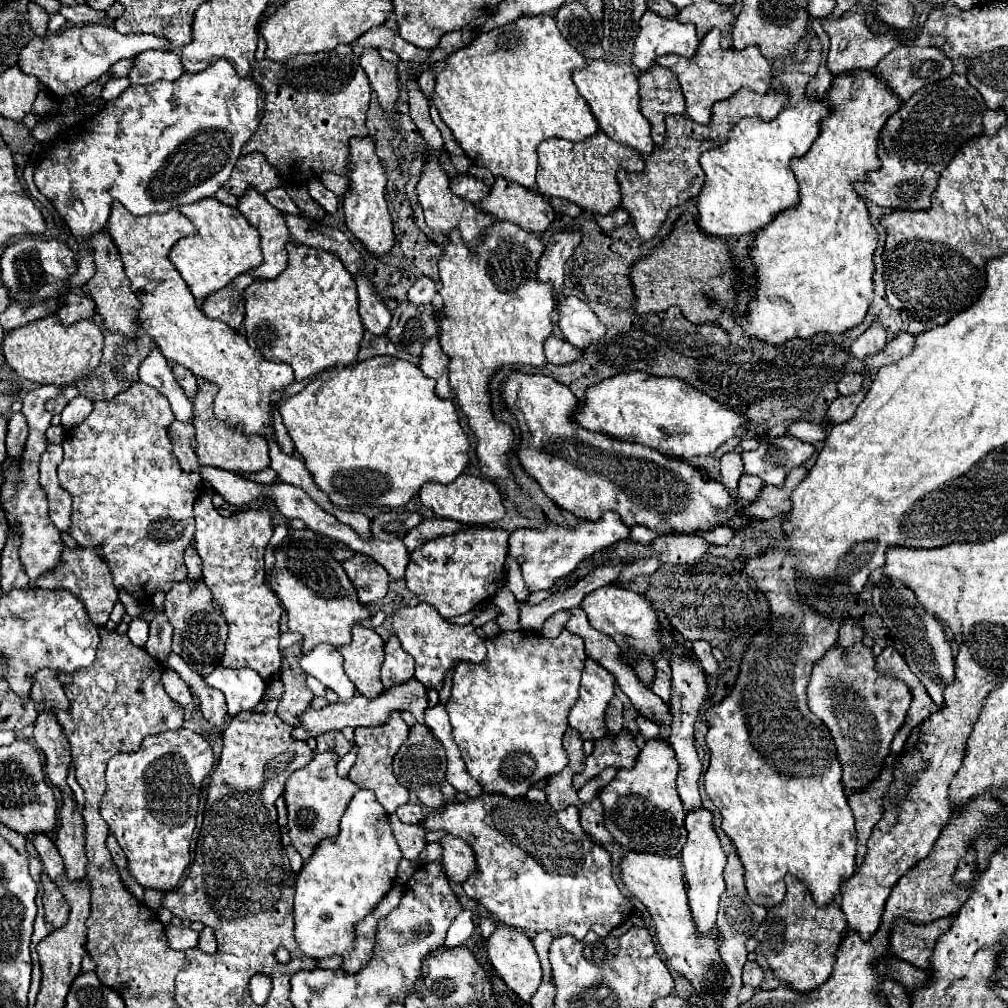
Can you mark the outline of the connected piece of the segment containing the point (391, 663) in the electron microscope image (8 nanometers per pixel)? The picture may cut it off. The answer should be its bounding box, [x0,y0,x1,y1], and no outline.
[382,637,414,687]

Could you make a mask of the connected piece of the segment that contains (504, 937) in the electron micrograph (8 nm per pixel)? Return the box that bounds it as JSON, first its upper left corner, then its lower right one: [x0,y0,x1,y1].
[486,925,542,1003]

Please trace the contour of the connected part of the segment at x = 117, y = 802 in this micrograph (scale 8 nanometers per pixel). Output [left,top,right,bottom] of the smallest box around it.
[100,729,214,891]

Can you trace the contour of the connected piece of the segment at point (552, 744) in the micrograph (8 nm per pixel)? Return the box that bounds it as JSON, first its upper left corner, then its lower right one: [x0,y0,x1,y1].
[446,631,586,797]

